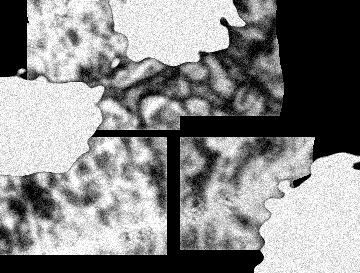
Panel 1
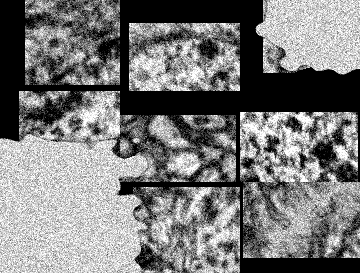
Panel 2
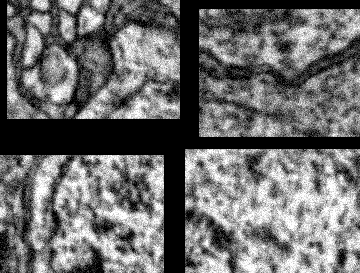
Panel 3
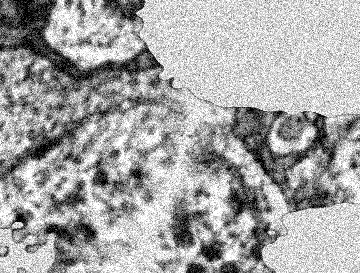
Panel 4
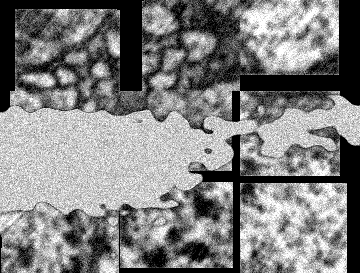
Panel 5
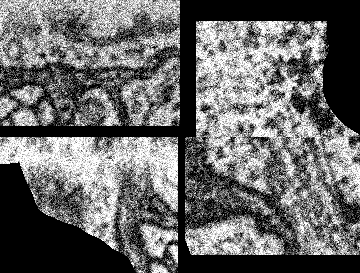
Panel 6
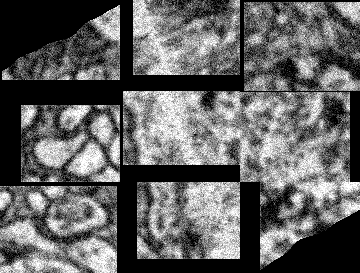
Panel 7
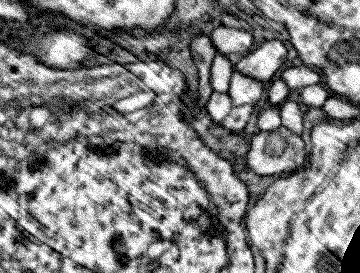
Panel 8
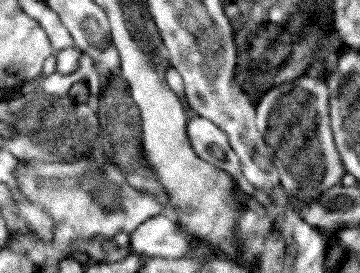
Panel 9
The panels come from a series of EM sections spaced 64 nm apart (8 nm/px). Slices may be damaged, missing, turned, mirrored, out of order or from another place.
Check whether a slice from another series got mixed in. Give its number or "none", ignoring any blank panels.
9

